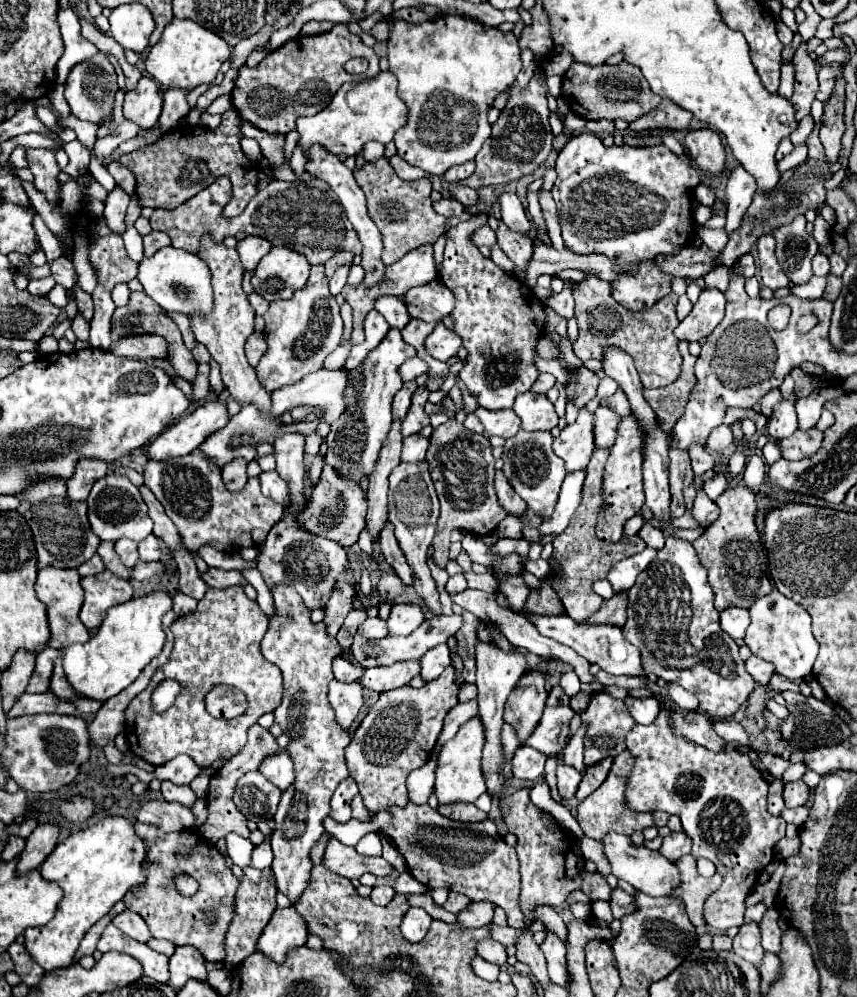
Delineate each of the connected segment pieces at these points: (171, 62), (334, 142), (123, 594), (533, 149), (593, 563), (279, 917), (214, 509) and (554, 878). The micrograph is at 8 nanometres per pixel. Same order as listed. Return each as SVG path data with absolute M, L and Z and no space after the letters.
M174 19L164 29L160 41L150 47L146 57L146 71L164 87L194 89L202 83L212 83L220 65L230 57L230 47L216 33L192 23L190 19Z
M380 71L374 79L362 83L344 83L330 105L312 115L300 117L296 121L296 131L300 133L298 147L308 157L308 151L314 145L324 147L332 155L358 155L364 143L380 141L388 143L394 139L394 133L406 123L406 105L396 95L396 77L390 71Z
M102 571L94 577L84 577L80 585L86 591L84 605L80 609L80 621L88 629L98 629L106 615L106 609L110 609L112 605L120 605L134 595L130 581L124 581L110 571Z
M532 79L526 89L514 85L506 107L500 111L498 121L492 125L492 135L476 155L476 173L470 179L457 183L478 189L484 185L510 183L534 173L534 169L538 169L552 151L554 135L548 125L548 115L550 109L546 105L546 89L536 79Z
M596 449L592 453L592 459L586 467L586 481L584 481L584 489L582 489L582 497L584 497L582 505L578 507L578 511L572 517L566 531L552 541L552 545L554 545L552 557L556 557L564 567L564 577L554 583L554 591L558 593L560 601L564 603L566 615L572 617L576 623L584 623L586 619L590 619L600 609L600 605L604 603L604 599L600 595L596 595L594 589L592 589L594 581L604 579L614 563L646 549L646 543L638 535L632 535L632 537L622 535L622 539L616 541L616 543L608 543L608 541L602 541L602 539L596 537L598 515L604 509L602 475L604 475L604 463L608 459L608 451L610 449Z
M292 905L276 909L260 935L258 951L264 951L264 955L276 963L282 963L286 951L304 945L308 935L310 933L304 917Z
M198 449L186 457L148 461L144 469L144 485L164 505L166 515L178 527L188 549L202 549L206 545L218 551L260 547L284 511L280 503L272 503L272 499L262 495L258 477L252 477L244 491L230 493L222 483L220 469L208 463Z
M522 787L512 795L500 799L502 819L508 825L508 831L518 837L516 853L520 859L520 875L522 875L522 899L520 907L526 915L536 907L536 903L546 905L562 905L570 891L584 891L592 901L610 899L610 885L606 877L600 873L588 873L584 869L584 857L578 843L572 839L574 835L562 827L550 831L544 823L546 811L538 809L530 799L530 787Z

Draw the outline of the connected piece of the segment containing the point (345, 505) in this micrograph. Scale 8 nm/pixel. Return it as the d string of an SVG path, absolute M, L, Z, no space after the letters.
M324 465L322 477L310 497L308 511L300 515L300 525L316 535L340 543L342 547L350 547L352 543L358 541L358 535L364 529L364 517L366 517L366 501L360 485L350 479L340 479L330 465Z

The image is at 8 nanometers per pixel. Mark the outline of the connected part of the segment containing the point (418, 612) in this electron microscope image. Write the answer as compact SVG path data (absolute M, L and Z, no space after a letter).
M396 603L392 605L390 617L386 619L388 635L410 635L426 619L424 609L416 603Z

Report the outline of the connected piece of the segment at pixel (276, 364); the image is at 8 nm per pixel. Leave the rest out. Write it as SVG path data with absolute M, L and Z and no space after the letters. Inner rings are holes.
M322 265L312 267L306 287L296 291L292 299L270 303L270 309L264 313L264 321L268 351L260 359L256 373L266 391L276 391L284 385L292 385L304 375L322 369L324 359L340 345L344 335L340 307L328 291L328 281L324 277Z

